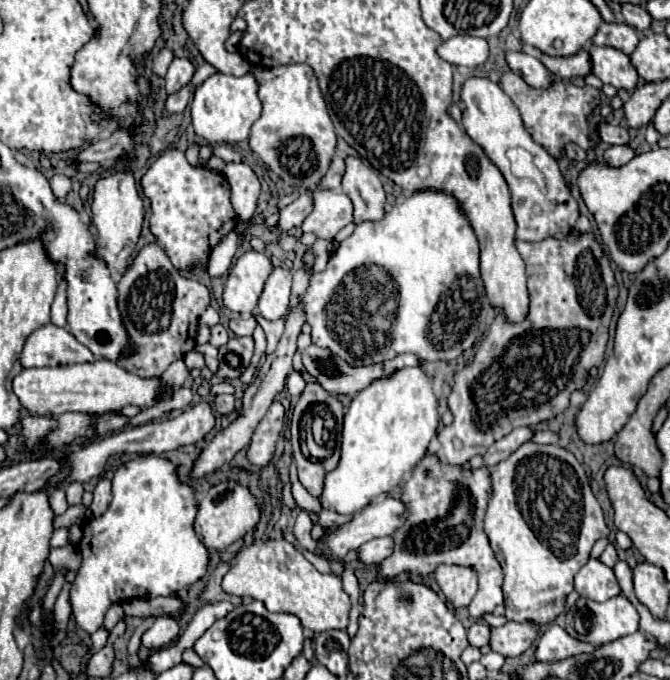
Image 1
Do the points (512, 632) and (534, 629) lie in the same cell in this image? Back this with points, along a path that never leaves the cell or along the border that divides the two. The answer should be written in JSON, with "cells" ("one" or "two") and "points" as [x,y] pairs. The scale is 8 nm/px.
{"cells":"one","points":[[523,630]]}

